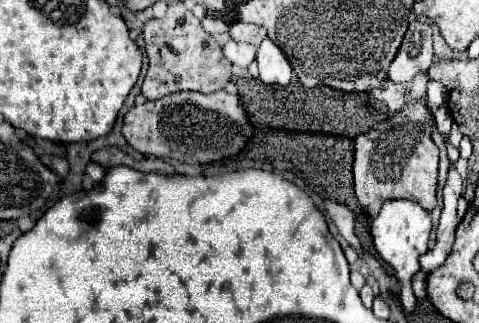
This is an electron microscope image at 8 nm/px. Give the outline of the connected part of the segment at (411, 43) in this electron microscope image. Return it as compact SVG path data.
M411 22L409 30L399 46L397 56L393 58L387 78L393 82L407 82L419 72L427 72L433 62L433 42L431 28L425 22Z

